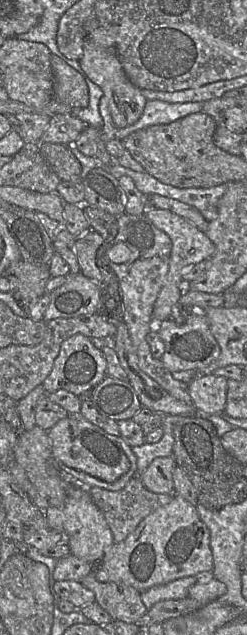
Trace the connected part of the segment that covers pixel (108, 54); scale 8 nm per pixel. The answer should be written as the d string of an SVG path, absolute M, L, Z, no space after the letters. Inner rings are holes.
M100 27L88 36L79 64L87 77L102 90L107 98L111 117L116 127L125 128L140 119L147 99L141 90L127 78L113 47L110 27Z

